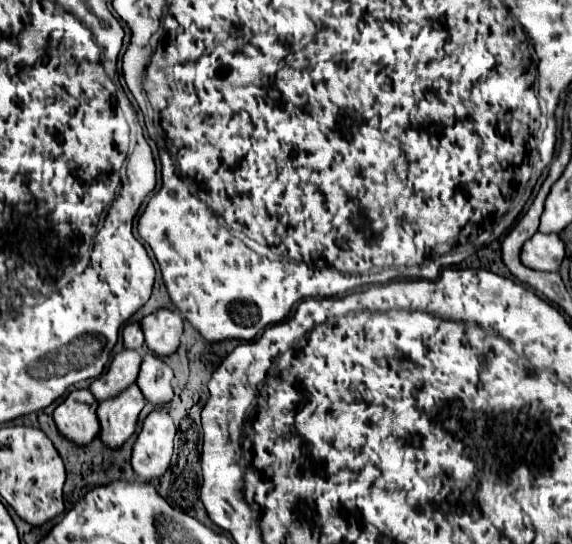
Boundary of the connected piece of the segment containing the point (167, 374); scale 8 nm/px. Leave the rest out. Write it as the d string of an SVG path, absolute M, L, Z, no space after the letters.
M147 352L143 356L143 364L139 370L137 384L141 392L145 394L147 402L151 404L165 404L173 398L171 390L171 380L173 380L173 370L163 362L161 356Z

